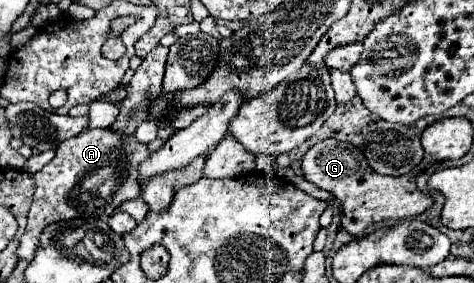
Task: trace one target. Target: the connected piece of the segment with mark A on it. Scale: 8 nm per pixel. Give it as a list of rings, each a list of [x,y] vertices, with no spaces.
[[[106,128],[86,130],[76,138],[60,142],[56,156],[34,174],[36,192],[32,208],[28,212],[26,232],[22,236],[22,246],[18,248],[20,260],[34,258],[38,246],[38,236],[46,224],[72,218],[102,218],[112,216],[114,208],[126,200],[140,196],[138,188],[138,164],[148,156],[146,144],[134,140],[134,136],[124,136]]]

